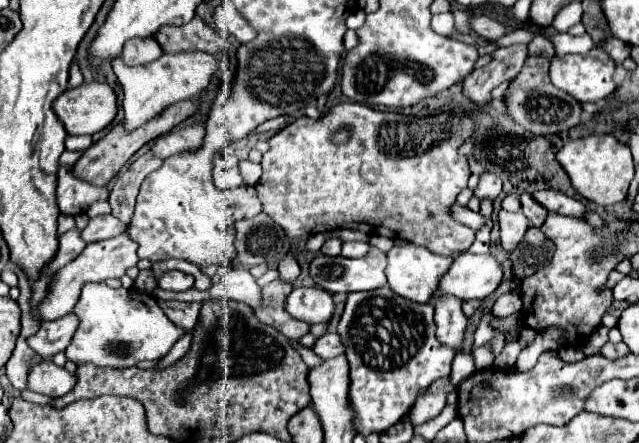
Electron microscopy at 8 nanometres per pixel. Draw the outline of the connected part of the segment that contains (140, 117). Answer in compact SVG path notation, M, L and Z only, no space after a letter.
M180 52L180 54L162 54L158 60L144 64L144 66L126 66L120 58L112 60L114 74L118 76L118 82L124 86L124 128L126 132L132 132L140 128L142 124L150 122L152 118L160 116L162 110L168 106L194 98L200 94L210 78L216 74L216 70L222 64L222 54L206 54L206 52Z

